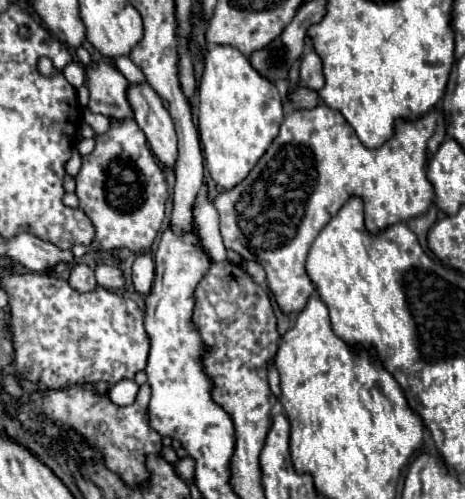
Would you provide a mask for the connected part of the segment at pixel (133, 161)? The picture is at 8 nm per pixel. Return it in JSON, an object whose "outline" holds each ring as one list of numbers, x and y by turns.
{"outline":[[133,119,111,121,105,135,97,137,95,151,83,157,83,167,75,177,79,209,83,209,95,227,95,239,89,247,73,247,75,257,97,249,129,249,141,253,157,237,165,219,167,185,163,167,153,157,145,133]]}

